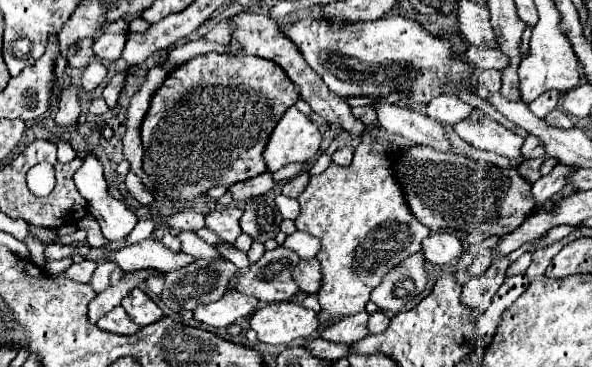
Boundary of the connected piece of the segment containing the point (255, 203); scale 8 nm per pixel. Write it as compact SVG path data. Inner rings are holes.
M266 193L262 197L252 197L246 201L240 227L254 241L264 243L278 235L280 221L282 221L282 215L274 205L274 193Z

